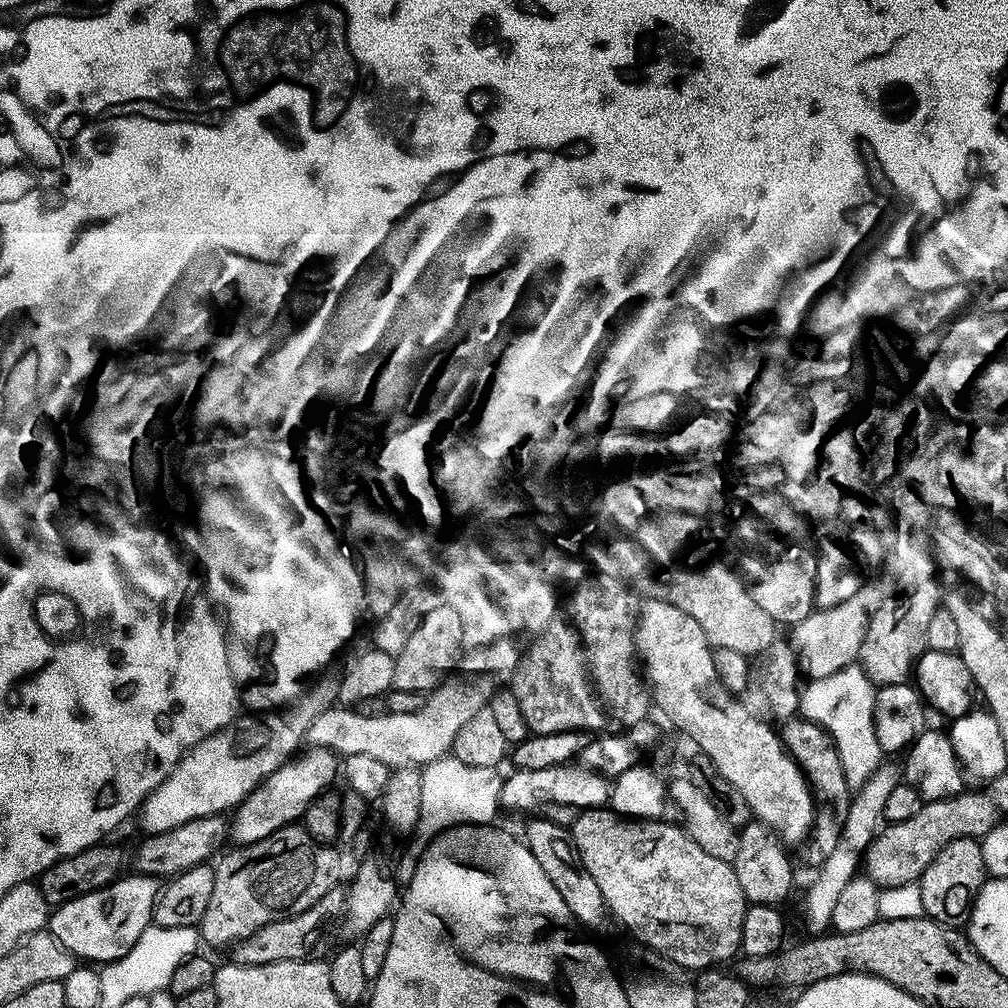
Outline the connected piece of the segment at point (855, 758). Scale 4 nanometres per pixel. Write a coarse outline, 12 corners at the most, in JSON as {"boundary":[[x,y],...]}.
{"boundary":[[863,667],[813,679],[799,715],[832,735],[849,785],[882,759]]}

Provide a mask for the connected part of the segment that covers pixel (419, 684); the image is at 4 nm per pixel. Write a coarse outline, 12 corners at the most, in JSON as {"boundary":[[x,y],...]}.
{"boundary":[[437,603],[394,658],[393,689],[428,694],[453,671],[465,626]]}

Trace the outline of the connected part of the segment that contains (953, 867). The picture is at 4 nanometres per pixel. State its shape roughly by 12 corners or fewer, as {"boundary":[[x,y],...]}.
{"boundary":[[955,841],[920,875],[919,911],[956,922],[986,879],[981,841]]}

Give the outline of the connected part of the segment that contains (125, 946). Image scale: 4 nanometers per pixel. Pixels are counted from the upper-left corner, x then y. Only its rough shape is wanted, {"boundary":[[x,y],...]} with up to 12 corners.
{"boundary":[[121,875],[46,925],[77,961],[121,960],[152,924],[157,877]]}

